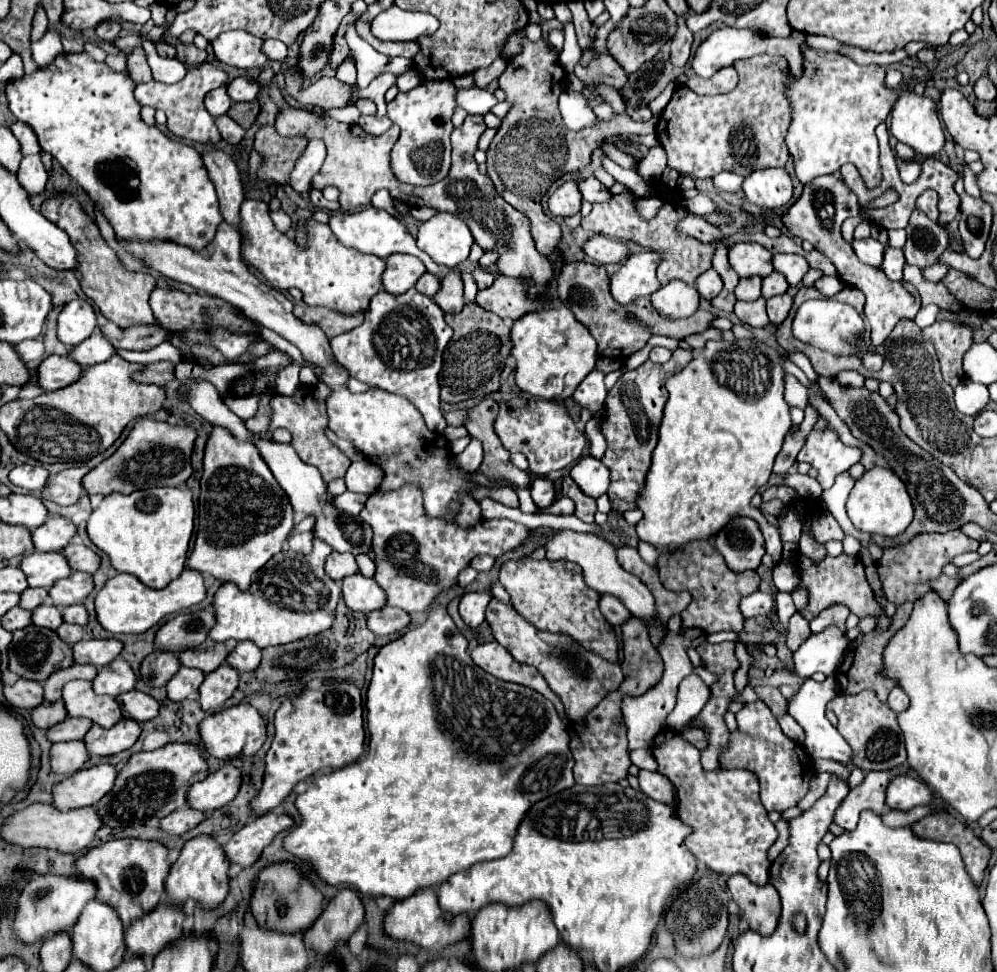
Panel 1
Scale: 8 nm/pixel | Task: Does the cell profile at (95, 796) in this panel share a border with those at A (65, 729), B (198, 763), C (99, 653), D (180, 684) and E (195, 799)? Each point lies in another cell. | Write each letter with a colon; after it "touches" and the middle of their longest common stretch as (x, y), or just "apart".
A: apart
B: touches (108, 791)
C: apart
D: apart
E: apart

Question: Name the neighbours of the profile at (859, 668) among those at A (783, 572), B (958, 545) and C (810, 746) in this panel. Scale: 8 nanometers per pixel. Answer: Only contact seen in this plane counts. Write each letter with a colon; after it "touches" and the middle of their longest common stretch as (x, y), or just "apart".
A: apart
B: touches (905, 602)
C: touches (838, 682)

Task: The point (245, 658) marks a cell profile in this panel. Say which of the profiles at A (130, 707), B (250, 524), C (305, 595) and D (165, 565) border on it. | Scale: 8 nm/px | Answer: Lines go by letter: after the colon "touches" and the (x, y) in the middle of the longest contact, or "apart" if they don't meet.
A: apart
B: apart
C: touches (253, 641)
D: apart

